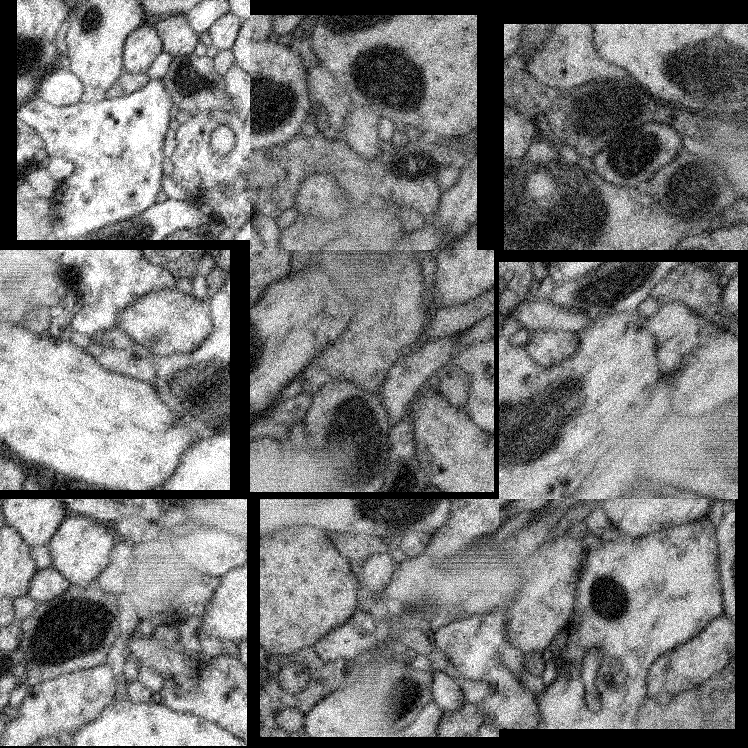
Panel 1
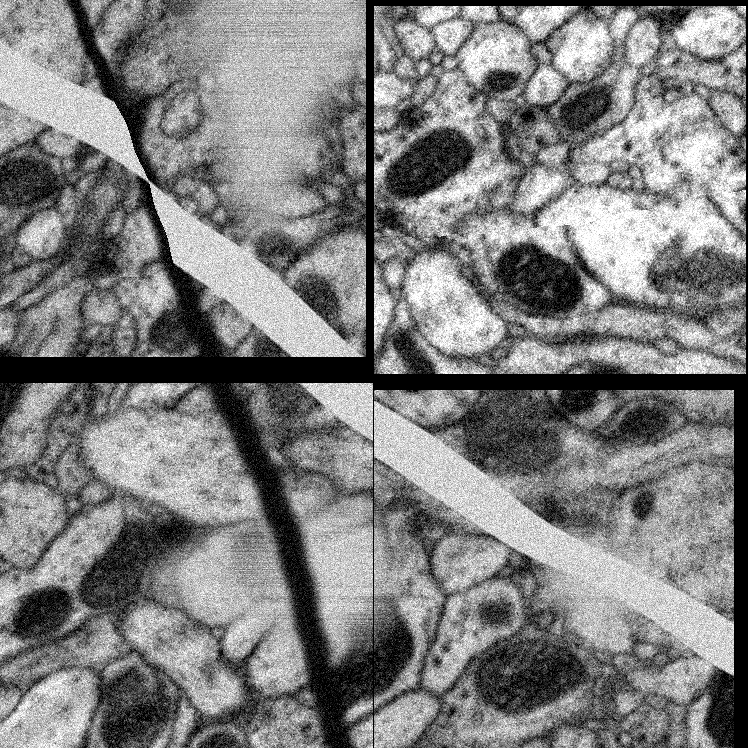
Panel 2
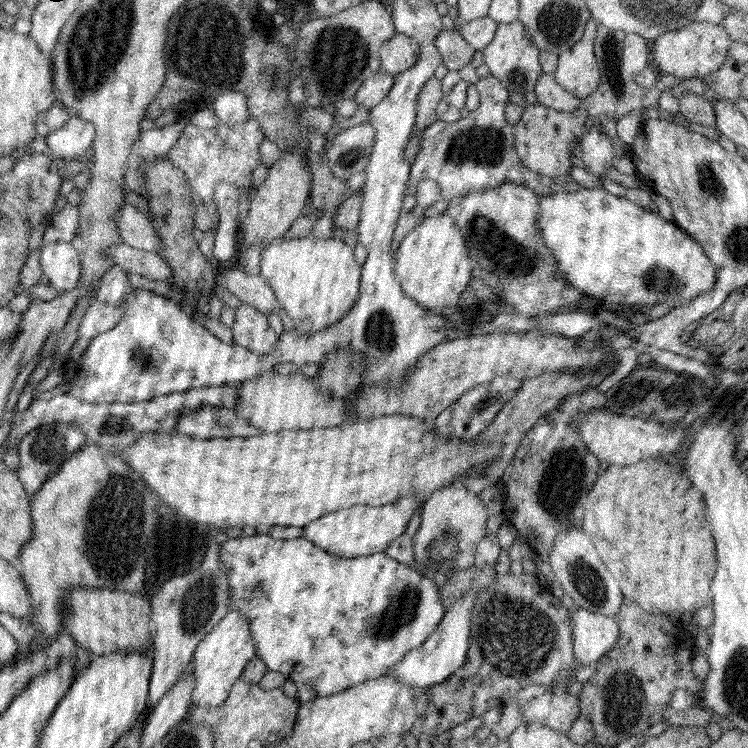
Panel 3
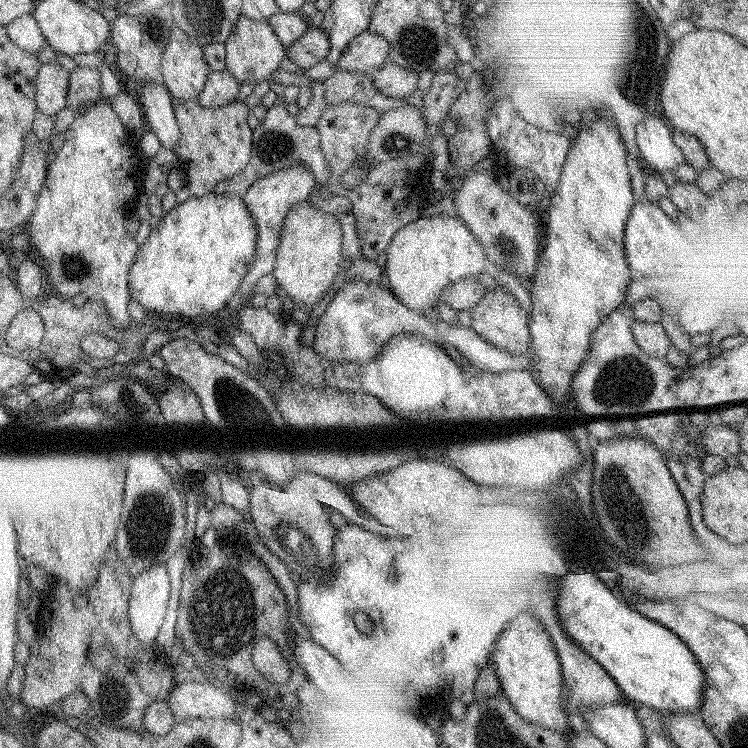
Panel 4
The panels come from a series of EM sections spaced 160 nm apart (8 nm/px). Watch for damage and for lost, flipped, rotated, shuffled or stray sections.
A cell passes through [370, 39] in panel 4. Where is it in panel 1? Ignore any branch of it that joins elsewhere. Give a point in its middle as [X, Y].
[142, 48]

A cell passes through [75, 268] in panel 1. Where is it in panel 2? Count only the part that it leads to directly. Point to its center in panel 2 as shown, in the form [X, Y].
[173, 316]

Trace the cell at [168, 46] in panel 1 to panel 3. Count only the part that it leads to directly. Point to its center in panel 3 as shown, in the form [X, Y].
[455, 54]

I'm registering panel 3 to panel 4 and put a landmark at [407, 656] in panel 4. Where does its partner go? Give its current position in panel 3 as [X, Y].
[317, 643]

